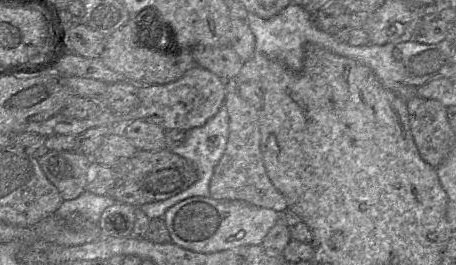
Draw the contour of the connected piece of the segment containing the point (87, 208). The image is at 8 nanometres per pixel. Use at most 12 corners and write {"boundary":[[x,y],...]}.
{"boundary":[[85,191],[64,201],[53,215],[81,214],[98,223],[116,201]]}

